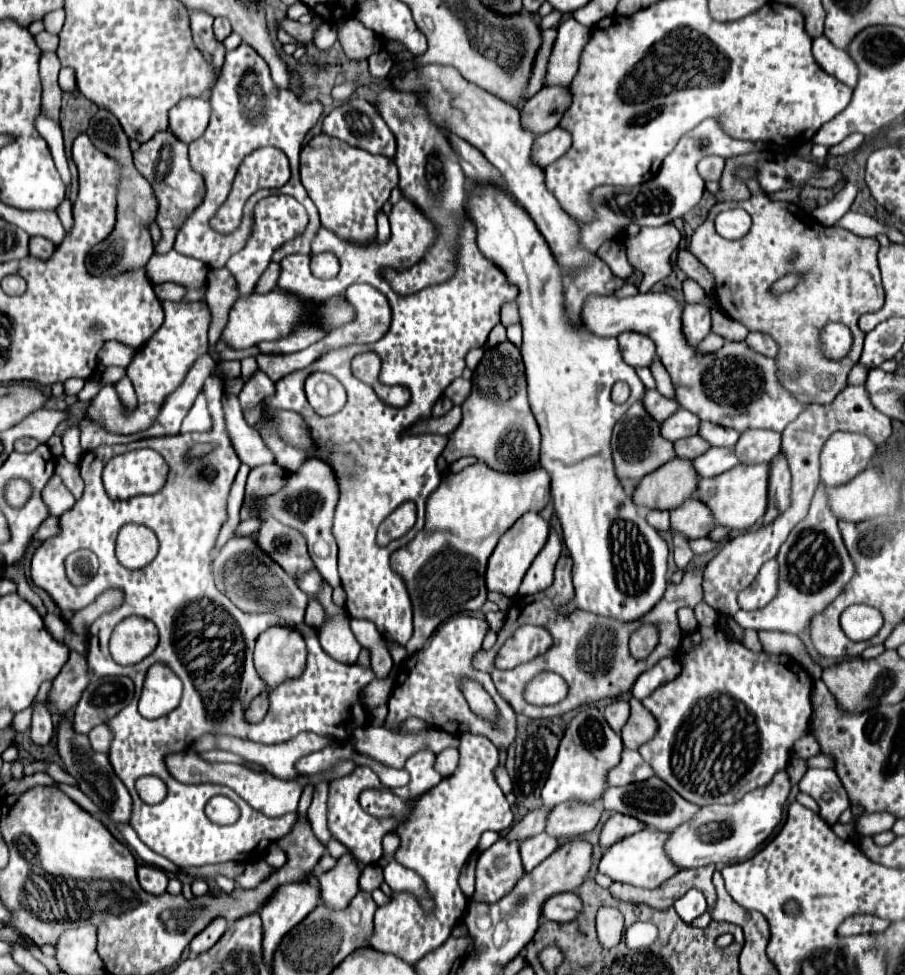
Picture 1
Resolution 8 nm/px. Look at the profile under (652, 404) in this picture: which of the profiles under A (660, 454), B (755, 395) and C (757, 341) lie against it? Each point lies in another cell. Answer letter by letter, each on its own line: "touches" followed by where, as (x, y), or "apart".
A: touches (648, 414)
B: touches (673, 413)
C: apart

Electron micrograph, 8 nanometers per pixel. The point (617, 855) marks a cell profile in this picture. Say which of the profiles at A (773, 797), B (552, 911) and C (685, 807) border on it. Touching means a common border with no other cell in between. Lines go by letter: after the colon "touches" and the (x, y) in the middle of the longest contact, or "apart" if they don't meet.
A: touches (667, 855)
B: apart
C: touches (657, 829)

